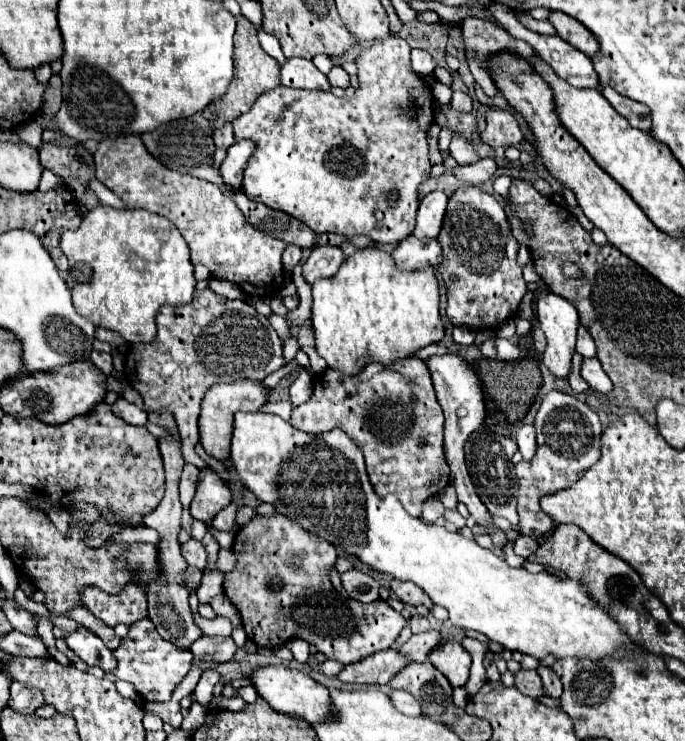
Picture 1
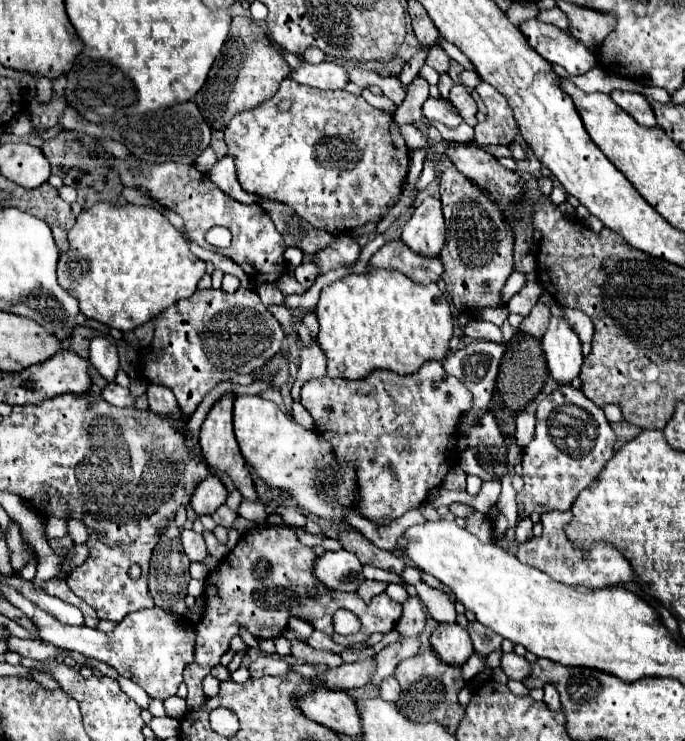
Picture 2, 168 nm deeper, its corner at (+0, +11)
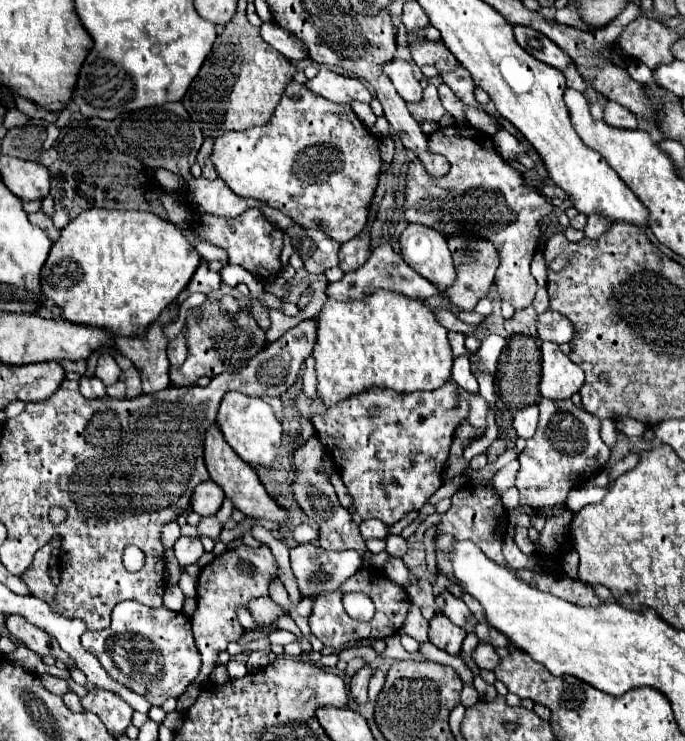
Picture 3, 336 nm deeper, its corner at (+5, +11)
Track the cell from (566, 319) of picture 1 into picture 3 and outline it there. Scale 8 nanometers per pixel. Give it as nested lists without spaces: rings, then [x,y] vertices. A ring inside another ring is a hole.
[[[555,342],[541,344],[541,384],[539,392],[545,398],[565,400],[583,386],[583,370]]]

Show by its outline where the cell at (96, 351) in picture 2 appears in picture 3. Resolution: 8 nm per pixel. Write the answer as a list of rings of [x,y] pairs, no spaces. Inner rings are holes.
[[[101,354],[97,362],[97,378],[103,380],[107,386],[111,386],[117,382],[119,374],[121,374],[121,368],[117,366],[115,358],[111,354]]]

